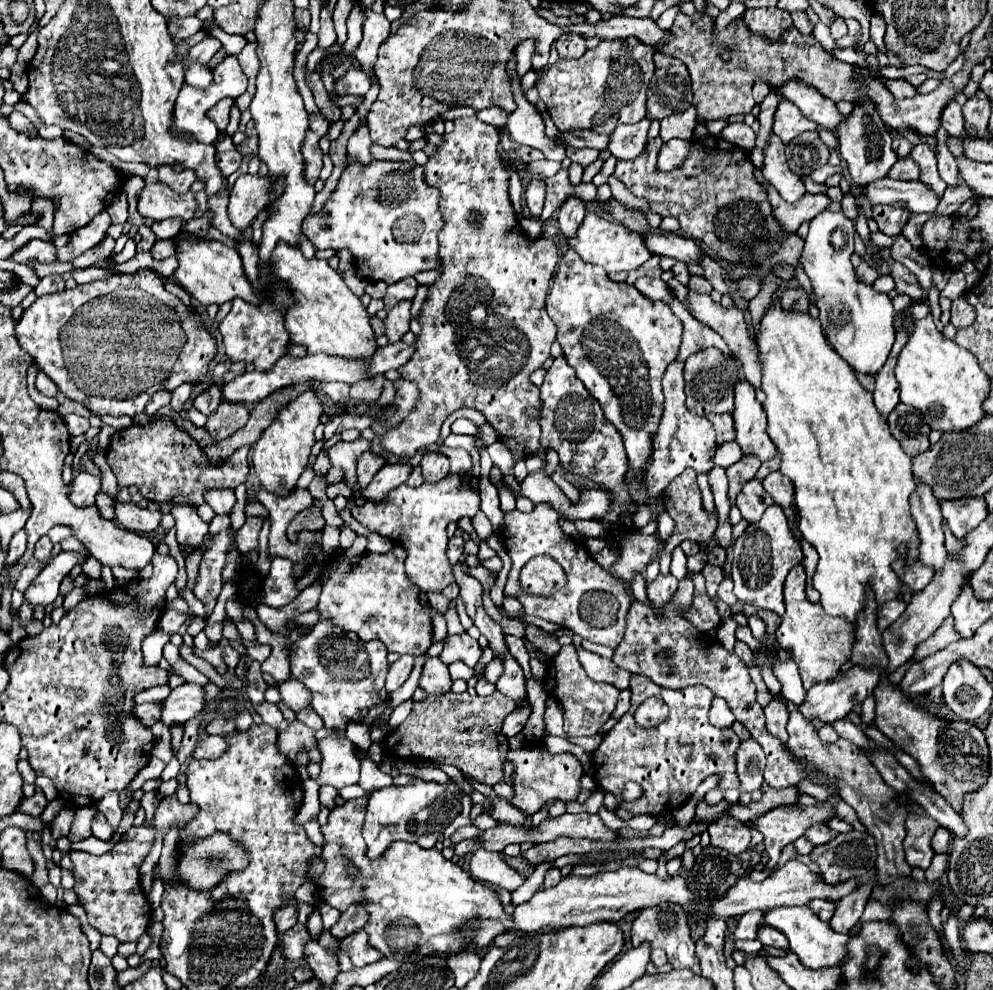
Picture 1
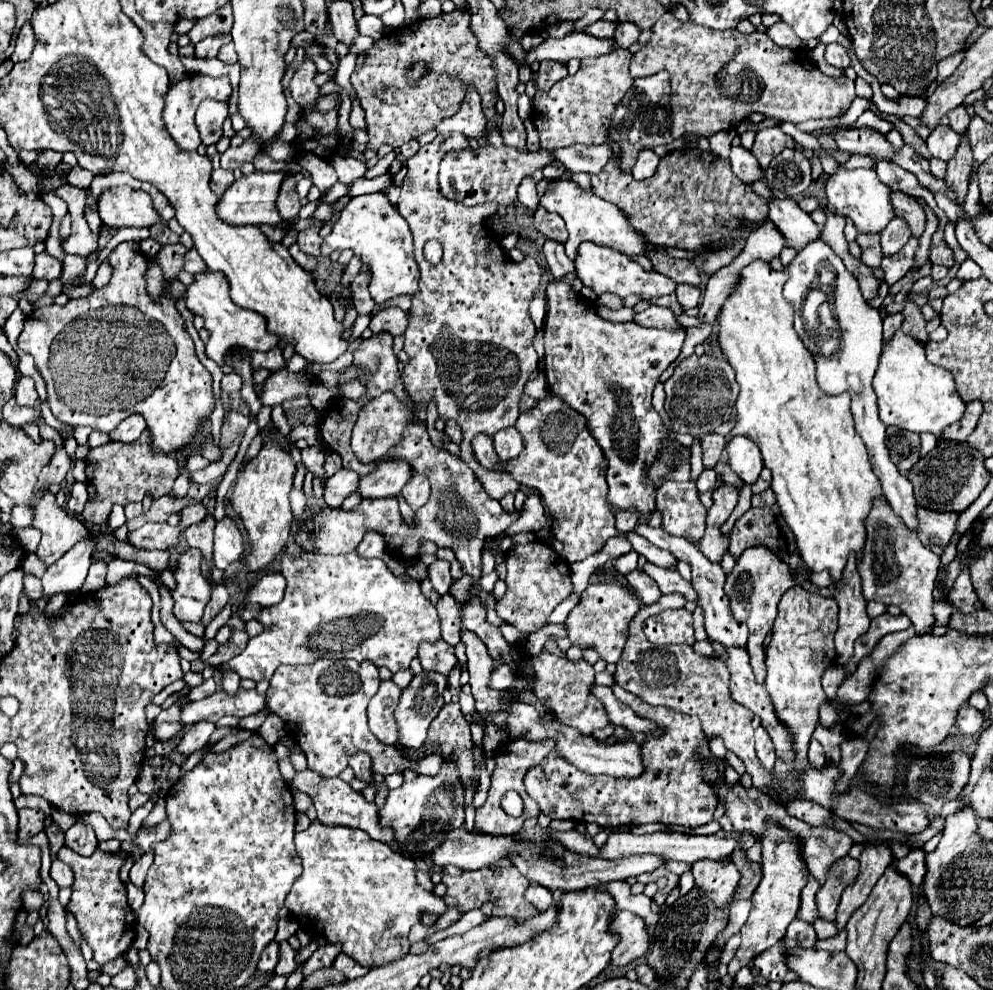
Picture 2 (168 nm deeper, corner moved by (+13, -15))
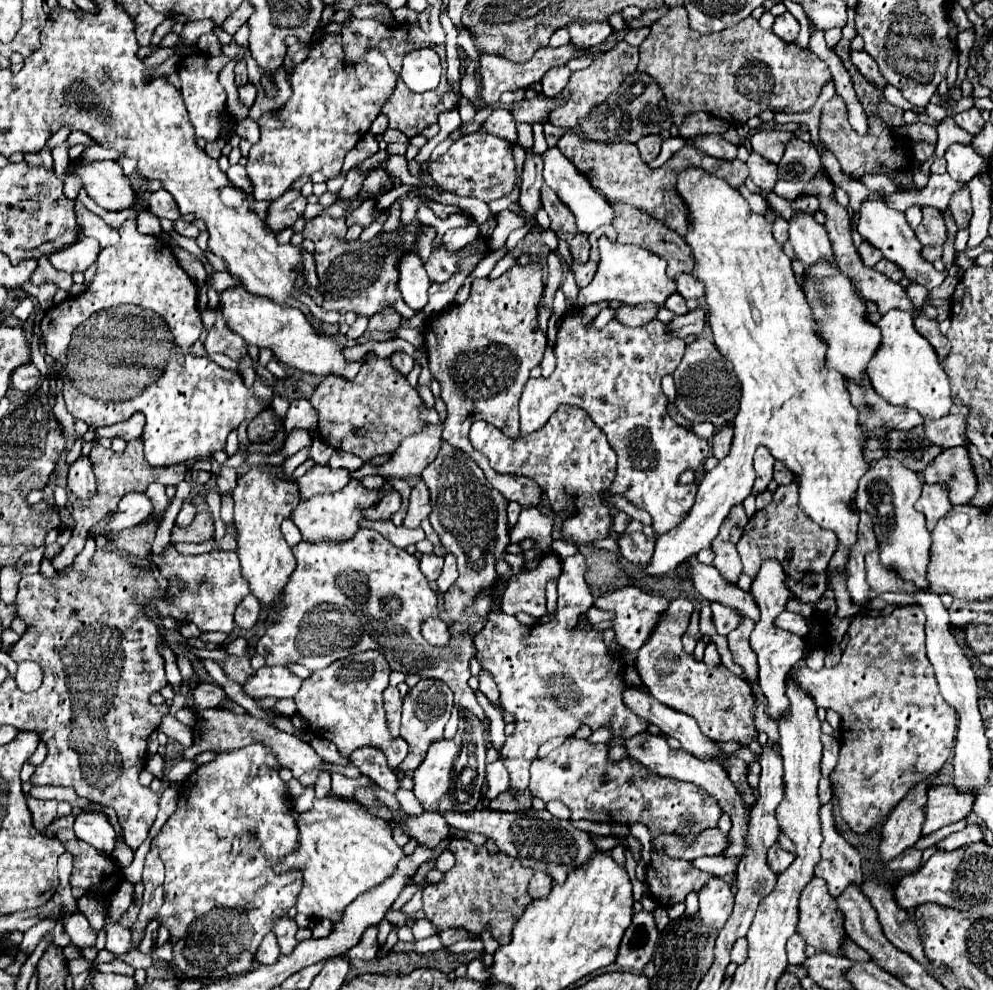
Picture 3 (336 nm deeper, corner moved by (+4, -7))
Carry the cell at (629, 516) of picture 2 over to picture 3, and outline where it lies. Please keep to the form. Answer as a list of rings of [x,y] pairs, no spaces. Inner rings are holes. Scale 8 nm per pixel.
[[[616,513],[616,515],[614,515],[614,521],[612,521],[612,535],[614,535],[614,537],[620,537],[620,535],[626,531],[628,523],[630,523],[630,517],[628,517],[628,515]]]

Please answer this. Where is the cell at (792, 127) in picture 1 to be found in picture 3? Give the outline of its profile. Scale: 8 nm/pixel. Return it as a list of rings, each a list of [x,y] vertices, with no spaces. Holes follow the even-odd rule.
[[[760,131],[750,137],[752,151],[768,159],[770,163],[778,163],[784,153],[784,145],[792,139],[794,135],[790,131]]]

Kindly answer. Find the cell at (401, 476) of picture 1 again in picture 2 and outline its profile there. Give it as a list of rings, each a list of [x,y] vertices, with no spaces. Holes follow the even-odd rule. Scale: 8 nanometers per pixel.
[[[403,459],[381,461],[377,469],[359,481],[359,493],[365,499],[395,497],[411,479],[411,467]]]

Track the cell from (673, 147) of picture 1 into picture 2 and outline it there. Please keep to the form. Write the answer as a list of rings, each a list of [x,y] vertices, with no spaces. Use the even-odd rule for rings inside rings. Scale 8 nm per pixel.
[[[643,149],[643,151],[639,153],[639,157],[637,157],[635,167],[633,167],[633,177],[635,177],[637,181],[649,179],[649,177],[653,177],[657,165],[659,165],[659,157],[657,157],[651,149]]]

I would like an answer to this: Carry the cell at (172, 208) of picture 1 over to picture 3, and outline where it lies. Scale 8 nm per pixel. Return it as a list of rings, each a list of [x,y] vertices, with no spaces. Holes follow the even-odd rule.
[[[70,161],[66,175],[80,177],[86,193],[108,211],[122,211],[134,205],[134,189],[116,161]]]

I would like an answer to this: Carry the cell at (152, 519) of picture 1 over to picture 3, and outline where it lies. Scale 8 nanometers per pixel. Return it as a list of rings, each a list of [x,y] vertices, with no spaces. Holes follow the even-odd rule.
[[[208,511],[196,513],[190,525],[172,529],[172,543],[202,543],[208,539],[214,539],[214,519]]]

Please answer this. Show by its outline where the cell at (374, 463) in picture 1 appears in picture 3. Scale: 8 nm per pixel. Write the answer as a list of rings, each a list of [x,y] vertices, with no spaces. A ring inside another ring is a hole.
[[[314,465],[296,483],[302,499],[310,499],[318,493],[336,493],[346,487],[350,473],[346,469],[330,469],[328,465]]]

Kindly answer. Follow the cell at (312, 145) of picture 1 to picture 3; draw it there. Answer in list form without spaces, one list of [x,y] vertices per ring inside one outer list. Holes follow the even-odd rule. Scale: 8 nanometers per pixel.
[[[288,189],[280,199],[276,199],[276,203],[270,203],[268,217],[264,223],[276,235],[286,227],[292,227],[292,223],[302,217],[304,207],[306,207],[306,197],[302,197],[300,191]]]

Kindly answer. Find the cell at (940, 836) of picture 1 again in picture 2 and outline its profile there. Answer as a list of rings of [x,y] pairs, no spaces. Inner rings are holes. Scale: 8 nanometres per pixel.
[[[921,847],[911,849],[905,859],[897,859],[897,871],[901,871],[913,885],[921,885],[925,877],[925,851]]]

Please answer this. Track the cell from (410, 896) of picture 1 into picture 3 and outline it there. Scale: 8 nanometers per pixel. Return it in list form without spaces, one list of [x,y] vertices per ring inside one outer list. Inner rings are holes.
[[[326,795],[324,799],[314,799],[312,807],[304,813],[298,813],[296,819],[298,825],[298,849],[292,851],[290,855],[282,857],[274,871],[284,873],[284,871],[302,871],[302,889],[296,899],[296,909],[298,913],[304,913],[310,919],[330,919],[336,923],[340,915],[344,913],[344,907],[348,907],[360,893],[376,887],[382,883],[392,871],[396,869],[396,863],[404,857],[404,851],[396,845],[392,839],[392,827],[384,823],[382,819],[376,819],[364,807],[360,807],[356,801],[340,797],[340,795]]]

